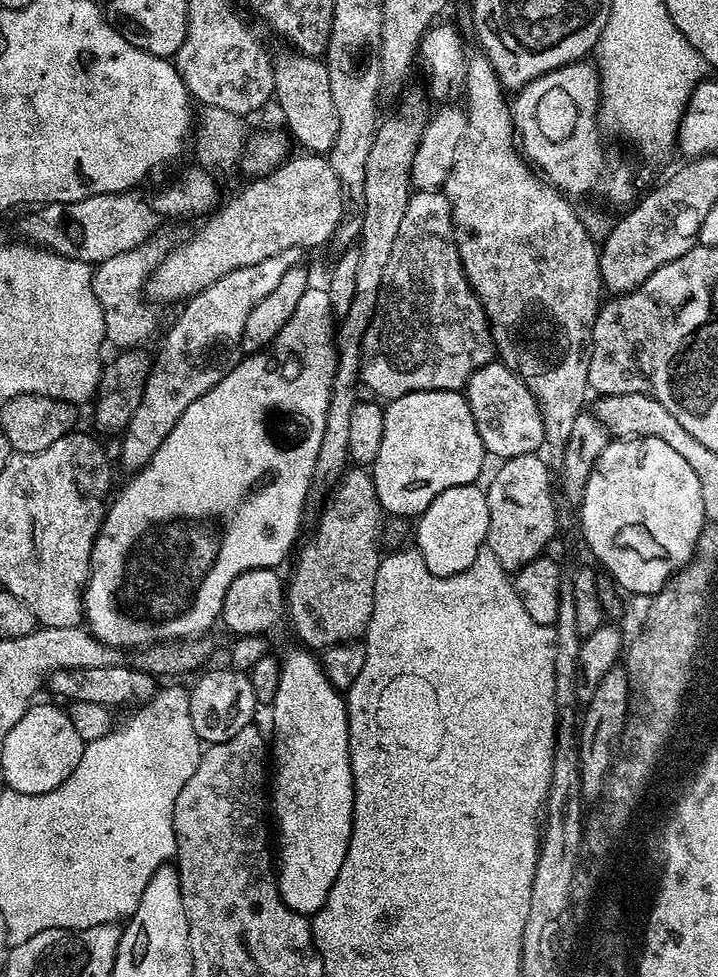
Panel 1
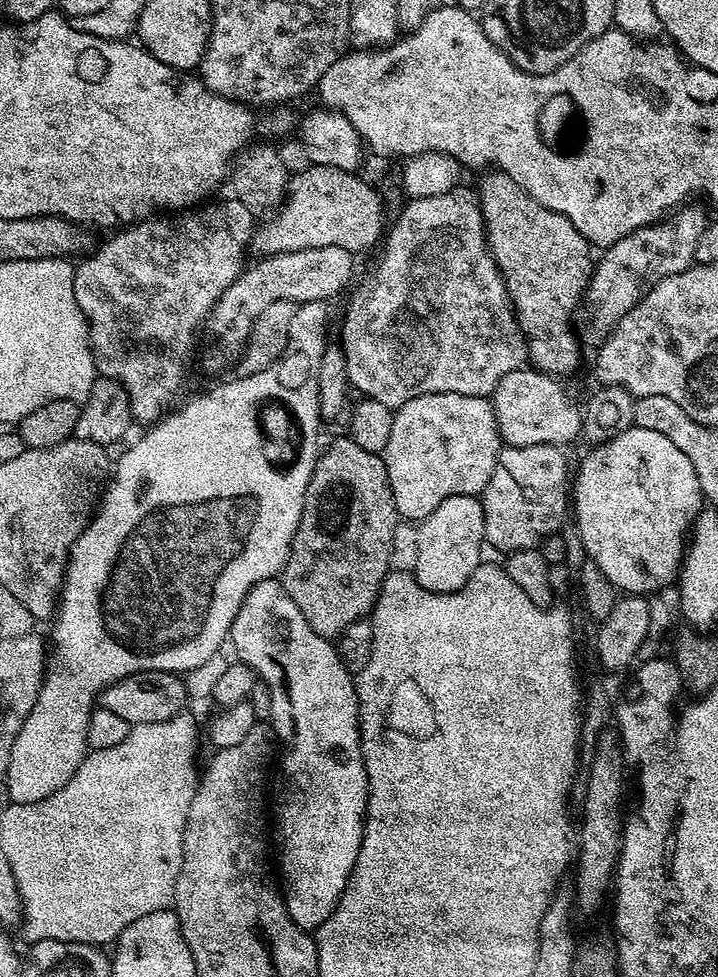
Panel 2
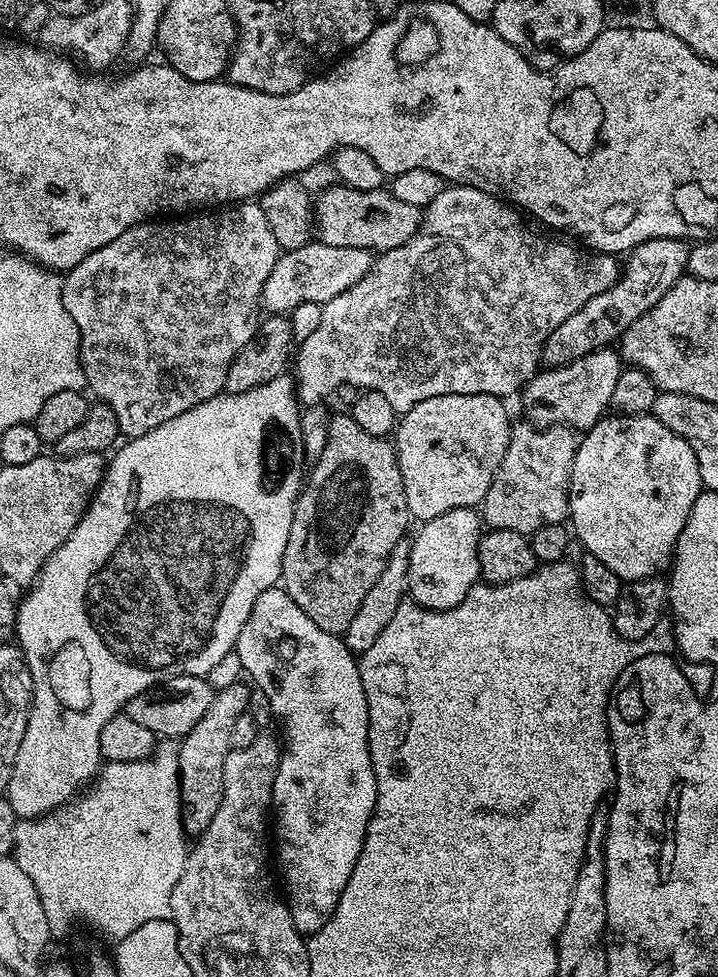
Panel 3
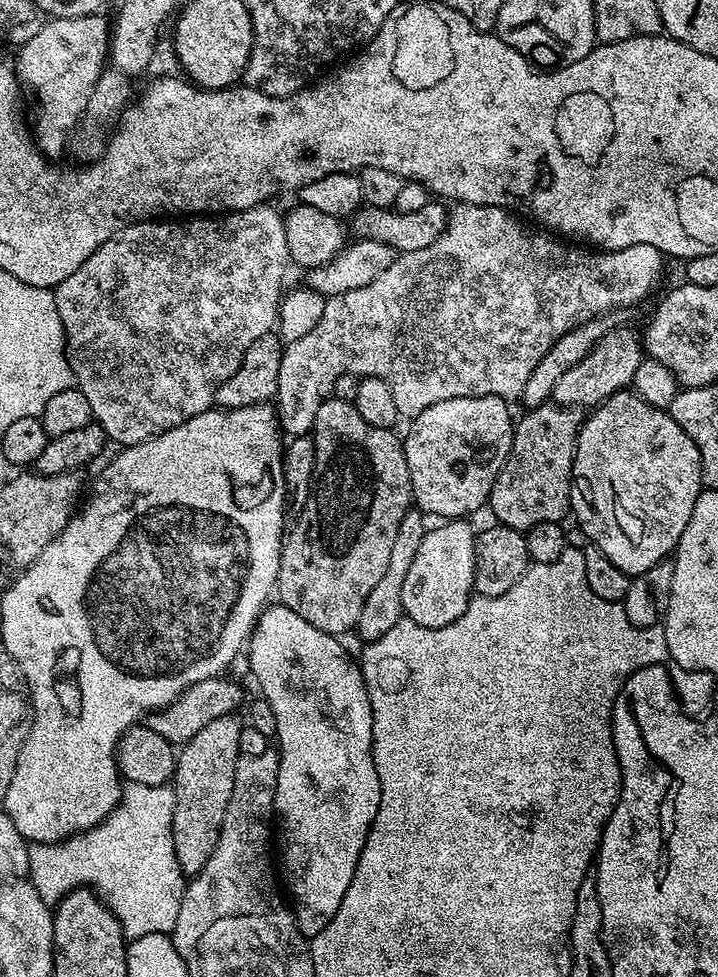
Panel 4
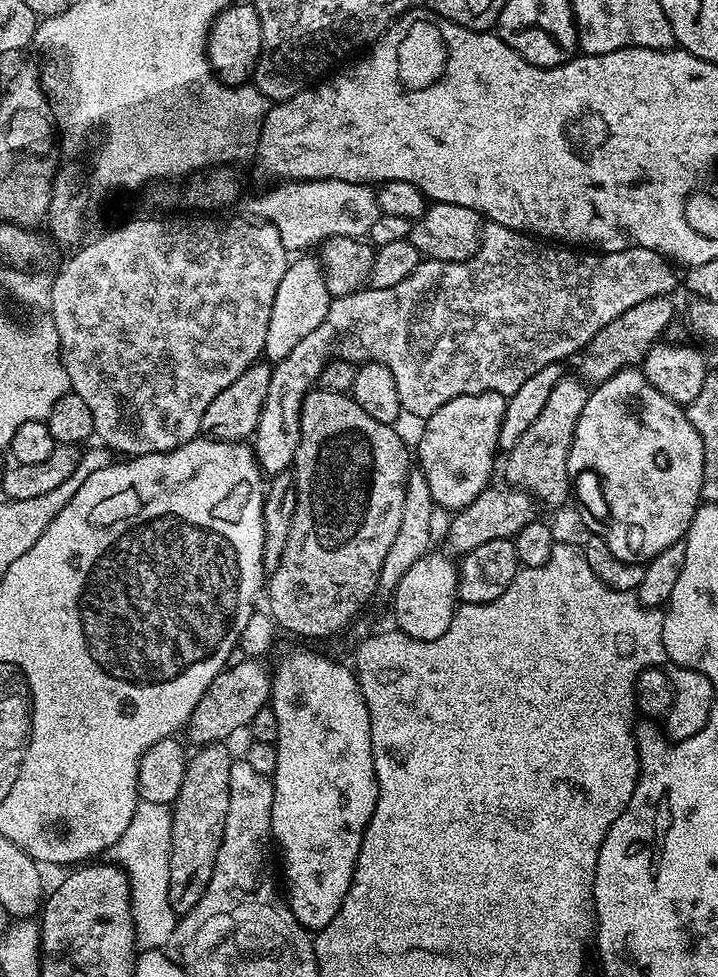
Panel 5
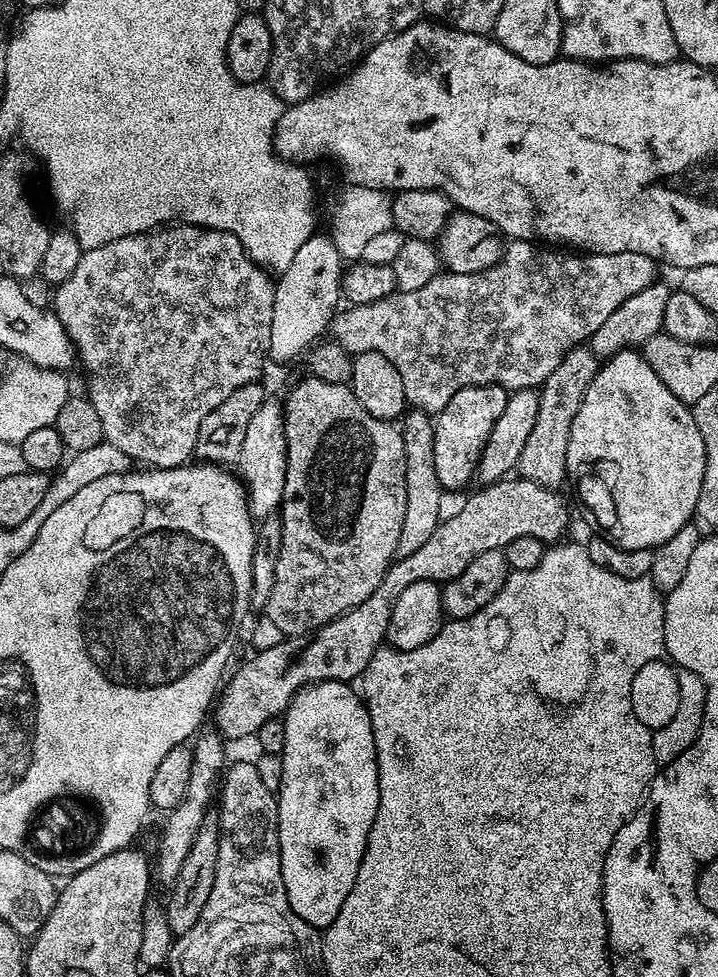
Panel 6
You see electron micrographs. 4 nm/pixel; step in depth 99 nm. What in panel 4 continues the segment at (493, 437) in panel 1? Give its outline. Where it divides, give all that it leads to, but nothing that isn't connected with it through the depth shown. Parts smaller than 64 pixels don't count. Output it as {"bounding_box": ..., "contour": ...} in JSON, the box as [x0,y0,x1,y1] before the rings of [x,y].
{"bounding_box":[551,327,642,410],"contour":[[[613,327],[612,331],[607,332],[600,339],[599,344],[590,350],[590,354],[586,358],[582,358],[582,362],[578,362],[578,366],[566,370],[566,374],[562,374],[562,378],[558,378],[558,384],[552,390],[551,399],[559,404],[562,408],[574,408],[577,410],[595,409],[604,403],[609,396],[613,396],[616,392],[625,391],[631,385],[634,378],[634,370],[638,370],[642,359],[642,340],[632,328]]]}

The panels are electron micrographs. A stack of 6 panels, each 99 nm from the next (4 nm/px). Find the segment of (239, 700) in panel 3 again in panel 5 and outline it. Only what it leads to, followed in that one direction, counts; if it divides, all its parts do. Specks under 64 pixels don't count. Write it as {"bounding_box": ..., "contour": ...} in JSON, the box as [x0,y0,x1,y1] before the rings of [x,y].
{"bounding_box":[168,742,234,917],"contour":[[[224,742],[206,744],[195,749],[188,758],[186,778],[182,778],[182,790],[178,790],[176,803],[172,809],[172,845],[170,846],[170,890],[168,901],[176,917],[187,916],[199,899],[206,893],[217,861],[219,847],[222,846],[223,831],[226,830],[227,814],[230,807],[230,770],[234,756],[228,753],[229,745]]]}

